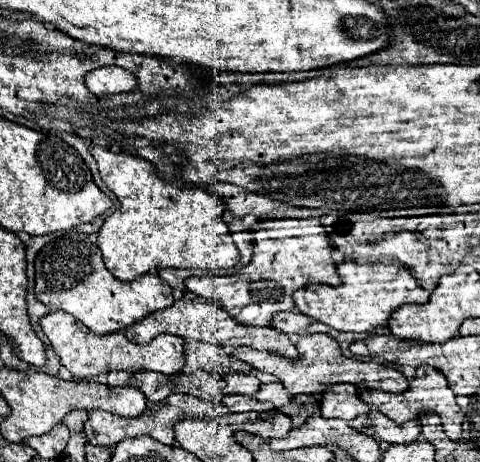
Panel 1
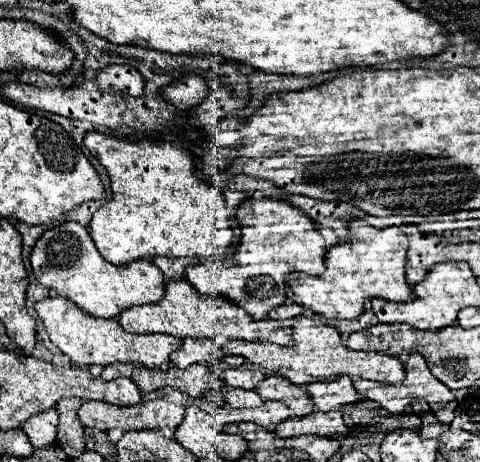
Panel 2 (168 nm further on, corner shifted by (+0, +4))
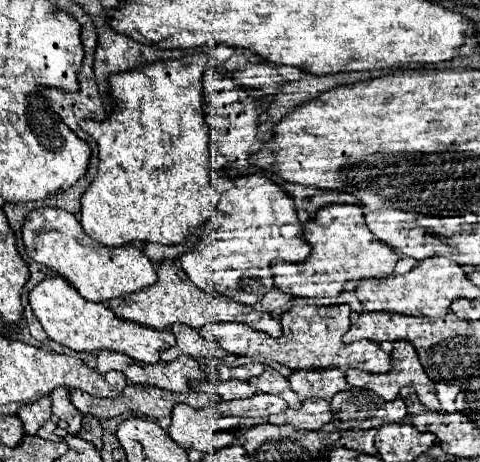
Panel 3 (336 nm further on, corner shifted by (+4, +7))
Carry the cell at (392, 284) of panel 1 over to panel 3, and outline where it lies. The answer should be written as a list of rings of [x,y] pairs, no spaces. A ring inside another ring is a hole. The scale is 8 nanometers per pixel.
[[[329,204],[321,208],[305,226],[305,240],[311,244],[311,256],[303,264],[280,262],[271,268],[275,286],[299,298],[335,298],[349,280],[389,278],[399,254],[387,242],[379,242],[367,228],[361,208],[355,204]]]

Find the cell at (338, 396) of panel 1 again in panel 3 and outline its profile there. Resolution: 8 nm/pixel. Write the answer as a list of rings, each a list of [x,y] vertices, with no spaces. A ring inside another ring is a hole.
[[[337,368],[331,370],[295,370],[289,378],[291,390],[301,398],[331,400],[341,390],[347,390],[345,374]]]

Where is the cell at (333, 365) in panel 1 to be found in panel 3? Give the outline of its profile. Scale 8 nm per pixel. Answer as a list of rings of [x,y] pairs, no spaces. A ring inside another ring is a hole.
[[[293,306],[281,318],[283,336],[259,336],[257,330],[237,324],[223,322],[215,324],[215,338],[225,352],[249,358],[267,358],[291,370],[321,370],[321,368],[341,368],[343,372],[349,368],[365,370],[365,372],[387,372],[391,370],[391,356],[379,348],[377,342],[361,340],[355,344],[345,344],[341,336],[349,330],[349,308],[347,306]]]

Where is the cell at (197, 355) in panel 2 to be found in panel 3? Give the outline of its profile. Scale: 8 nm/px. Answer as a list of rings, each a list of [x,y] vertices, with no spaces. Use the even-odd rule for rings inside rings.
[[[175,324],[171,328],[171,332],[175,334],[177,338],[177,344],[173,348],[167,348],[163,354],[161,354],[161,360],[163,362],[169,362],[169,360],[175,360],[183,354],[189,354],[193,358],[201,358],[201,356],[211,356],[213,352],[213,344],[209,340],[205,340],[195,328],[191,326],[185,326],[185,324]]]

